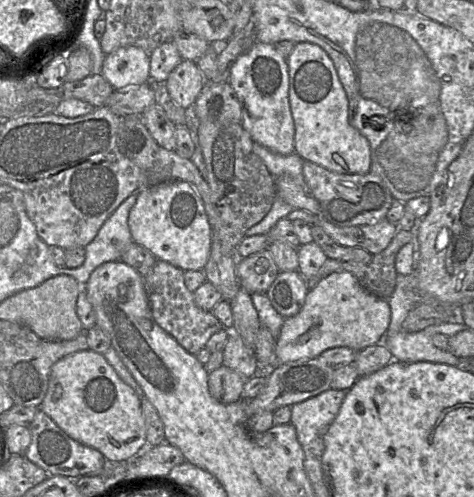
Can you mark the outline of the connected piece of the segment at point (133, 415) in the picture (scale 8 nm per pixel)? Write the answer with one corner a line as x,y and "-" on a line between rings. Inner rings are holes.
91,349
72,353
52,366
48,389
39,409
48,415
69,437
98,450
110,464
131,460
147,447
141,398
117,375
102,354

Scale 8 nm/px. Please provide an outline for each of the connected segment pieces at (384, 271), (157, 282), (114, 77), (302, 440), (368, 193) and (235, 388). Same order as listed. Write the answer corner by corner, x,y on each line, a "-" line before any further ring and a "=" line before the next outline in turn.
398,229
389,245
380,253
374,254
367,264
328,258
320,267
317,275
306,280
308,290
331,273
348,271
367,291
381,299
388,299
396,286
396,255
405,244
412,242
414,238
415,232
=
156,260
152,270
143,277
143,282
154,320
190,354
196,355
214,333
224,328
211,311
195,304
193,292
185,285
183,270
=
138,47
118,48
105,55
101,74
114,90
140,86
150,81
150,56
=
329,389
291,406
290,423
295,427
297,439
302,446
324,434
336,418
347,392
=
304,161
302,171
311,195
320,204
322,216
339,227
375,224
386,218
394,200
383,180
372,172
341,174
310,161
=
222,365
209,373
210,395
223,404
235,403
242,399
242,391
247,379
236,371

